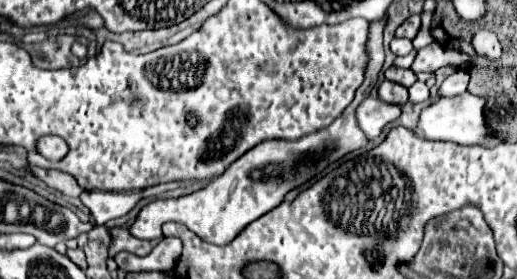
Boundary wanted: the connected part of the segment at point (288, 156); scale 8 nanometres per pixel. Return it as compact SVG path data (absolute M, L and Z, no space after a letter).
M371 24L369 42L367 42L367 50L369 50L369 58L371 58L369 60L369 74L367 74L365 82L361 84L361 88L357 90L355 100L349 104L349 108L345 108L345 112L331 126L327 126L321 132L307 134L295 142L267 140L263 144L257 144L255 148L245 152L239 160L235 160L219 178L209 182L205 188L201 188L193 194L187 194L187 196L181 196L181 198L153 200L151 204L147 204L139 212L135 224L131 226L131 234L135 238L143 238L143 240L161 238L163 236L161 226L169 220L175 220L175 222L185 224L201 240L215 244L215 246L225 246L253 220L257 220L263 214L277 208L285 200L287 192L291 192L291 190L299 188L301 184L309 182L311 178L319 176L329 164L367 146L369 138L359 128L357 118L355 118L355 110L369 96L369 92L375 86L377 76L381 72L381 66L385 60L381 40L383 40L383 24Z

